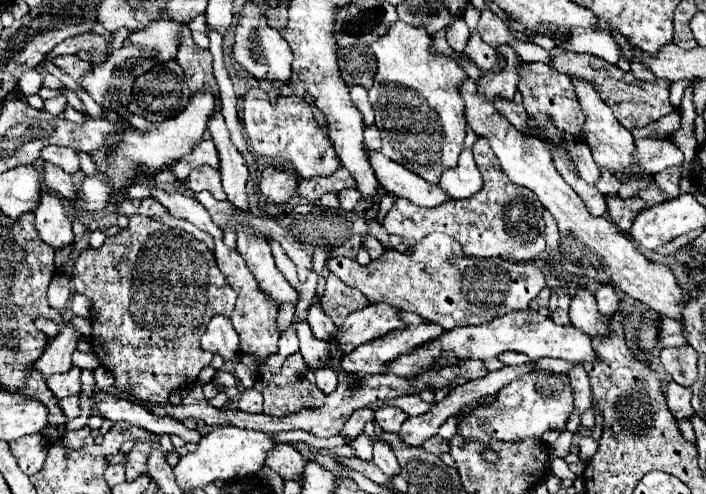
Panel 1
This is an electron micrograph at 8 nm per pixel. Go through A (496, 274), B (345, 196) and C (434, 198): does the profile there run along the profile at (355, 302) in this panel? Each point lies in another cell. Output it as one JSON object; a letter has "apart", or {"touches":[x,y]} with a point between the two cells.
{"A":{"touches":[351,286]},"B":"apart","C":"apart"}

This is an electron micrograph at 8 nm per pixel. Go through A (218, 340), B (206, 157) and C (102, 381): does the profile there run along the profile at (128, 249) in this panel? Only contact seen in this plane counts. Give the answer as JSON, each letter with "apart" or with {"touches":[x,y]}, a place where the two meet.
{"A":{"touches":[204,332]},"B":"apart","C":{"touches":[111,373]}}

